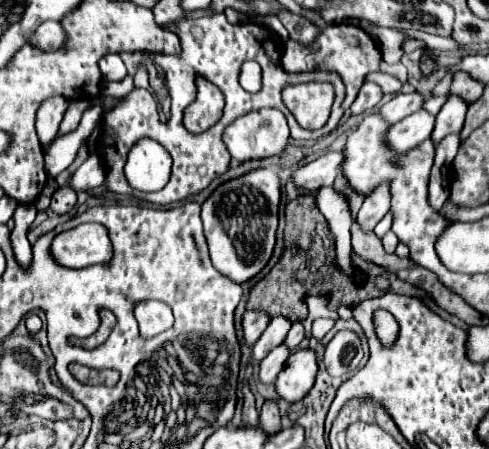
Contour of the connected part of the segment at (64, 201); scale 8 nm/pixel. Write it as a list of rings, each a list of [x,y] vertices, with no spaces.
[[[61,187],[61,189],[57,189],[57,191],[53,193],[53,197],[51,197],[51,211],[63,215],[63,213],[71,211],[71,209],[75,207],[75,203],[77,203],[75,191],[73,191],[71,187]]]

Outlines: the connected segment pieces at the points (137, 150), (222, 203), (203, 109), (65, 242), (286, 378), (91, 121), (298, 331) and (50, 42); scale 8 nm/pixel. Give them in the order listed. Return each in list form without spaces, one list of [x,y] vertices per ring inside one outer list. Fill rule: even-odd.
[[[139,141],[129,151],[125,177],[137,191],[159,191],[169,179],[169,155],[157,141]]]
[[[257,169],[239,179],[223,183],[203,203],[201,221],[209,243],[211,261],[217,271],[235,283],[245,283],[261,273],[269,263],[279,225],[279,201],[281,201],[281,179],[273,169]]]
[[[197,77],[197,101],[186,107],[183,125],[189,133],[203,133],[221,117],[221,91],[213,83]]]
[[[81,223],[55,236],[51,255],[59,265],[79,269],[105,263],[113,255],[107,229],[99,223]]]
[[[301,349],[291,353],[283,371],[277,377],[275,389],[281,399],[295,403],[303,399],[315,383],[317,375],[317,353],[313,349]]]
[[[93,105],[83,113],[75,131],[57,137],[49,145],[47,157],[45,157],[45,171],[48,176],[55,178],[75,161],[77,151],[81,149],[83,143],[89,141],[91,133],[97,129],[99,121],[101,121],[101,109],[97,109],[97,105]]]
[[[293,323],[293,327],[291,327],[291,331],[289,331],[289,335],[287,335],[285,343],[287,343],[291,349],[295,349],[295,347],[297,347],[303,339],[305,339],[305,329],[303,329],[303,323]]]
[[[45,21],[39,25],[39,29],[31,35],[29,43],[41,51],[55,51],[61,47],[61,41],[65,37],[65,31],[61,29],[59,21]]]

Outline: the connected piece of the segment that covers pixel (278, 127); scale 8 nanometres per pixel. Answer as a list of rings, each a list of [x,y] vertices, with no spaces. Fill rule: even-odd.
[[[259,109],[253,113],[247,113],[239,119],[235,119],[223,133],[223,141],[239,163],[251,161],[251,159],[265,159],[265,157],[277,157],[285,151],[289,145],[289,125],[285,121],[285,115],[277,109]]]

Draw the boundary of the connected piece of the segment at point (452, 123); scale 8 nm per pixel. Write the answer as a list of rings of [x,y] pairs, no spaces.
[[[451,95],[437,115],[437,123],[431,133],[433,143],[441,141],[441,137],[445,137],[449,133],[461,131],[463,121],[465,121],[465,113],[467,113],[467,103],[459,95]]]

